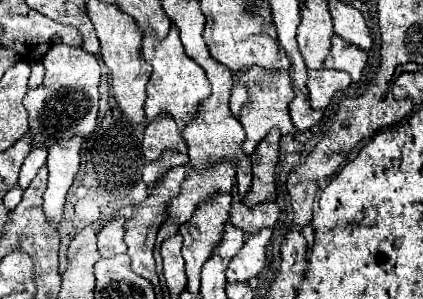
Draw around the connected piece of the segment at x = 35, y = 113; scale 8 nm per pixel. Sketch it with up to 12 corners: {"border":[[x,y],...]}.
{"border":[[52,44],[22,100],[32,148],[94,132],[100,64]]}

